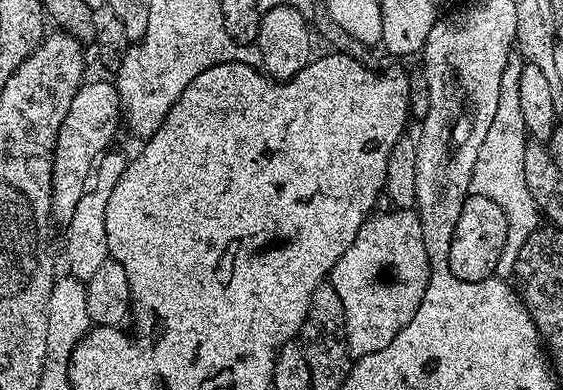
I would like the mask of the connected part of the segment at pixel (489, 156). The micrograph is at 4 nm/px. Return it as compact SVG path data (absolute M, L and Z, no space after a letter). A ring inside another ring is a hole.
M511 55L504 63L496 115L492 115L492 127L488 127L488 135L480 146L476 170L476 192L500 203L514 232L512 241L515 246L523 245L526 234L535 233L540 227L538 205L532 199L532 191L528 191L528 183L524 180L524 151L528 144L528 134L520 108L520 71L523 64L518 55Z

